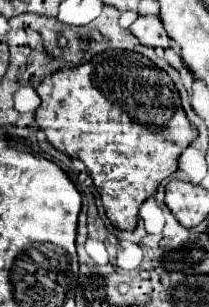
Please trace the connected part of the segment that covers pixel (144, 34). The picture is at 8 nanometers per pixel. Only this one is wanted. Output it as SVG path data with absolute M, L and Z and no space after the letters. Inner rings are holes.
M139 16L129 26L129 30L145 46L153 46L153 48L157 48L157 46L167 48L169 46L169 36L165 34L165 28L161 26L161 18L157 18L157 16Z

